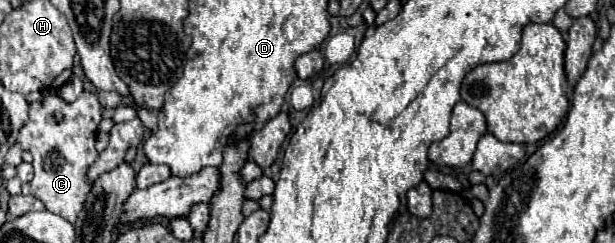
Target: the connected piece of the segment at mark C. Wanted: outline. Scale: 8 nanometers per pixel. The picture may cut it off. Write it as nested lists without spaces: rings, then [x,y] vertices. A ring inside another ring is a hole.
[[[83,91],[73,103],[65,103],[59,95],[49,95],[47,99],[29,105],[29,119],[19,129],[17,141],[33,155],[35,177],[29,183],[31,195],[41,199],[47,211],[57,213],[71,223],[77,219],[93,187],[87,171],[99,155],[95,149],[95,133],[101,121],[101,111],[103,107],[99,105],[99,99],[89,91]]]

